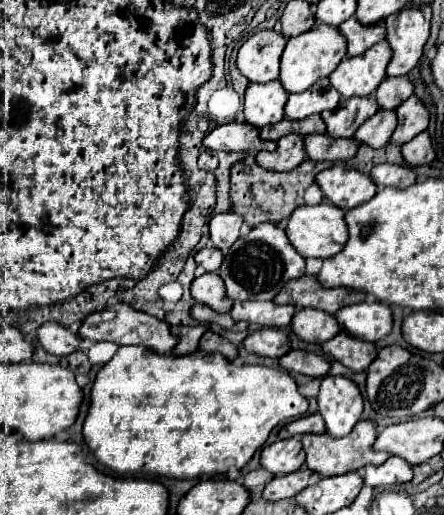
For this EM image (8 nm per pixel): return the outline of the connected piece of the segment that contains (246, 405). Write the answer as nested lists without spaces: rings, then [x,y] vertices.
[[[137,344],[137,346],[121,346],[117,350],[117,354],[97,372],[97,378],[95,378],[93,390],[91,390],[91,408],[89,408],[89,414],[87,414],[85,424],[83,424],[83,436],[85,436],[89,450],[95,454],[97,462],[103,464],[113,474],[119,474],[119,476],[155,476],[155,478],[159,478],[159,476],[197,478],[197,476],[205,476],[205,474],[225,474],[231,466],[243,468],[253,458],[253,454],[267,442],[271,430],[277,424],[281,424],[285,420],[301,418],[307,412],[307,408],[309,408],[307,398],[299,392],[297,382],[285,370],[267,368],[267,366],[235,366],[223,354],[205,352],[205,350],[197,350],[193,354],[183,354],[183,356],[155,354],[155,352],[147,350],[145,346]]]

